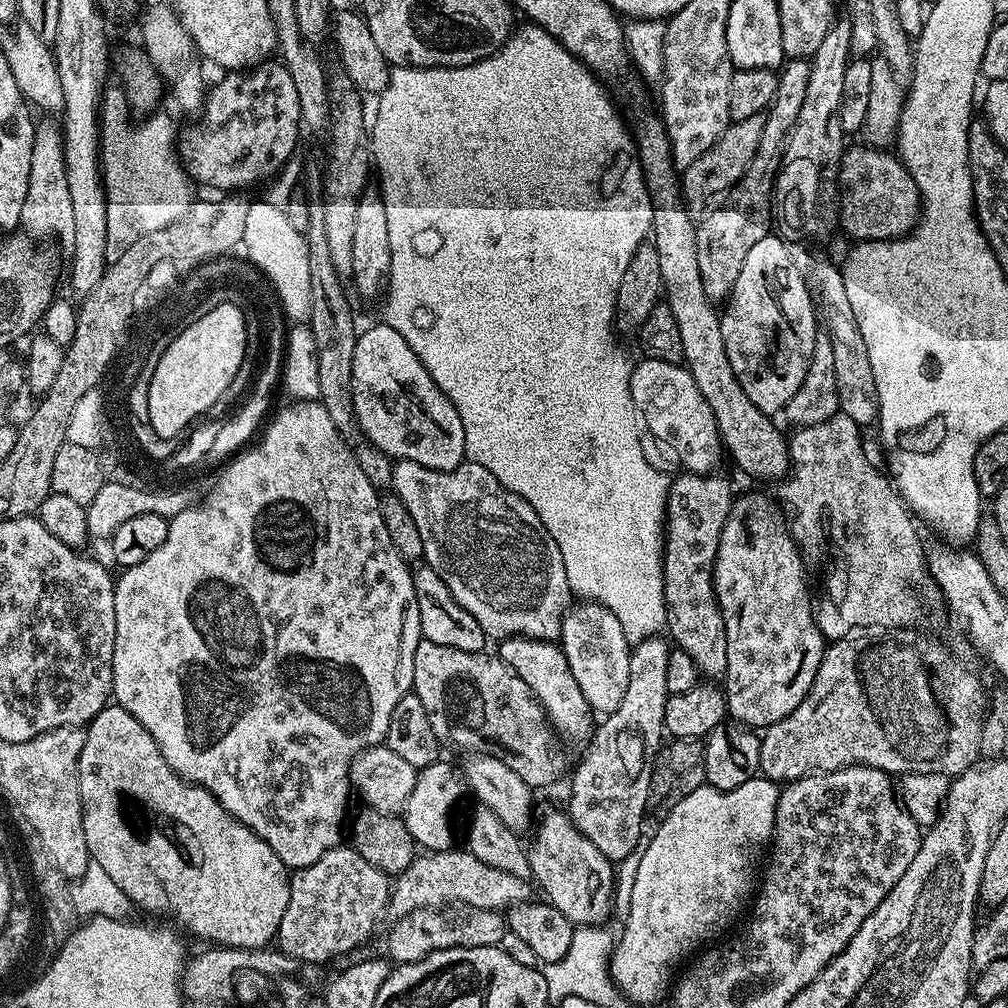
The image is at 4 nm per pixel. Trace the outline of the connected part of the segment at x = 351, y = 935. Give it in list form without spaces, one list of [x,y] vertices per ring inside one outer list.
[[[351,846],[331,848],[318,862],[291,873],[290,902],[282,914],[278,948],[304,966],[344,956],[375,930],[380,915],[385,915],[389,895],[390,878],[378,866],[370,866]]]

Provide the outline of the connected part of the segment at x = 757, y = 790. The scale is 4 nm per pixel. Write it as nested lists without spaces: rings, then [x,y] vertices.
[[[757,778],[725,792],[705,786],[679,797],[676,805],[669,810],[668,817],[657,826],[656,833],[649,840],[647,837],[642,862],[634,877],[630,914],[622,921],[621,928],[624,929],[618,932],[610,957],[612,981],[625,1000],[633,1005],[663,1001],[673,987],[674,977],[681,965],[701,947],[699,944],[703,940],[711,938],[715,928],[723,926],[724,916],[734,915],[743,906],[744,899],[746,904],[753,895],[758,884],[756,863],[763,852],[765,855],[766,845],[776,831],[779,801],[780,788],[775,780]]]

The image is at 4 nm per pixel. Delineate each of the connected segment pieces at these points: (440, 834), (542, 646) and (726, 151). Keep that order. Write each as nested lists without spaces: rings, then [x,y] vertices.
[[[437,762],[417,771],[414,790],[410,790],[410,798],[405,802],[402,813],[406,830],[410,830],[417,845],[429,853],[446,852],[453,847],[452,811],[466,796],[463,771],[457,765],[455,768],[452,764],[444,763]]]
[[[511,636],[498,644],[498,655],[522,682],[534,694],[534,698],[544,707],[548,722],[557,733],[560,732],[568,740],[587,741],[594,731],[594,713],[577,679],[571,674],[566,654],[559,643],[551,640],[531,640],[525,636]]]
[[[759,115],[729,123],[728,129],[722,133],[718,142],[706,154],[702,154],[702,158],[698,158],[688,168],[683,169],[682,196],[690,205],[693,213],[703,213],[705,211],[704,204],[711,205],[713,203],[713,201],[711,202],[712,196],[718,195],[719,192],[727,193],[740,183],[742,174],[746,174],[746,170],[758,150],[758,142],[762,142],[764,122],[765,117]]]

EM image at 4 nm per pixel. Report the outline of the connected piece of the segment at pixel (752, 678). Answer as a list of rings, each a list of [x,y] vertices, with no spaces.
[[[756,492],[733,499],[714,562],[714,594],[726,626],[726,674],[722,687],[728,704],[727,715],[735,723],[753,730],[766,729],[786,718],[806,698],[826,647],[824,635],[816,629],[813,601],[808,601],[804,560],[796,549],[798,541],[790,531],[785,513],[773,497],[772,500]]]

